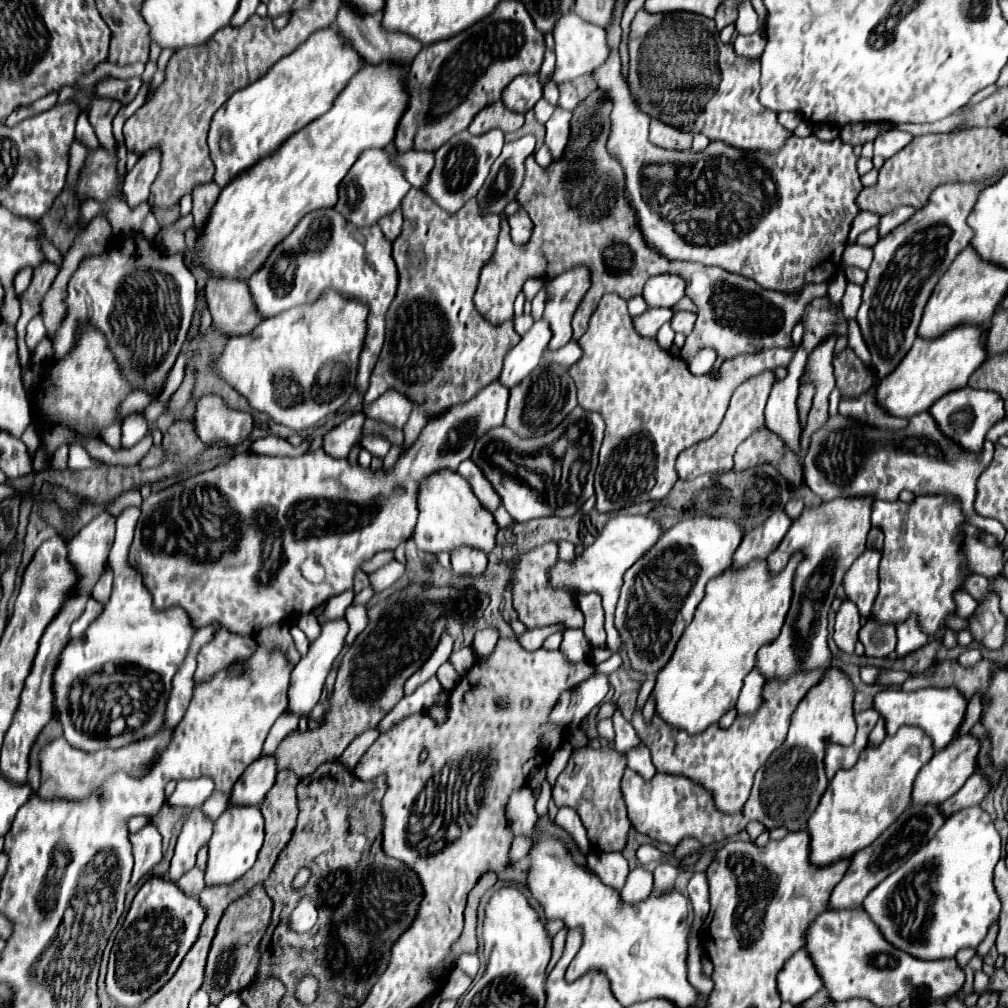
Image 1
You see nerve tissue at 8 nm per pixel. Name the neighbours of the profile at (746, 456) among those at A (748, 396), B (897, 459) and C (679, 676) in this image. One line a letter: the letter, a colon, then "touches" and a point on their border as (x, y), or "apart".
A: touches (741, 442)
B: touches (803, 471)
C: apart

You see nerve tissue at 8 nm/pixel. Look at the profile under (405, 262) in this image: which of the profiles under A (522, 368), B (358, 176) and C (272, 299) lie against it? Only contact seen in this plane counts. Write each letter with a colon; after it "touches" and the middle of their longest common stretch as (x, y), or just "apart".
A: touches (506, 354)
B: touches (404, 197)
C: touches (385, 316)

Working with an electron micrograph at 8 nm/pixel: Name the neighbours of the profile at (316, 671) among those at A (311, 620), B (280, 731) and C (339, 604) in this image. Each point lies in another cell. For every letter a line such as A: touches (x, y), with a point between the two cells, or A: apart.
A: touches (319, 634)
B: touches (293, 711)
C: touches (332, 619)

